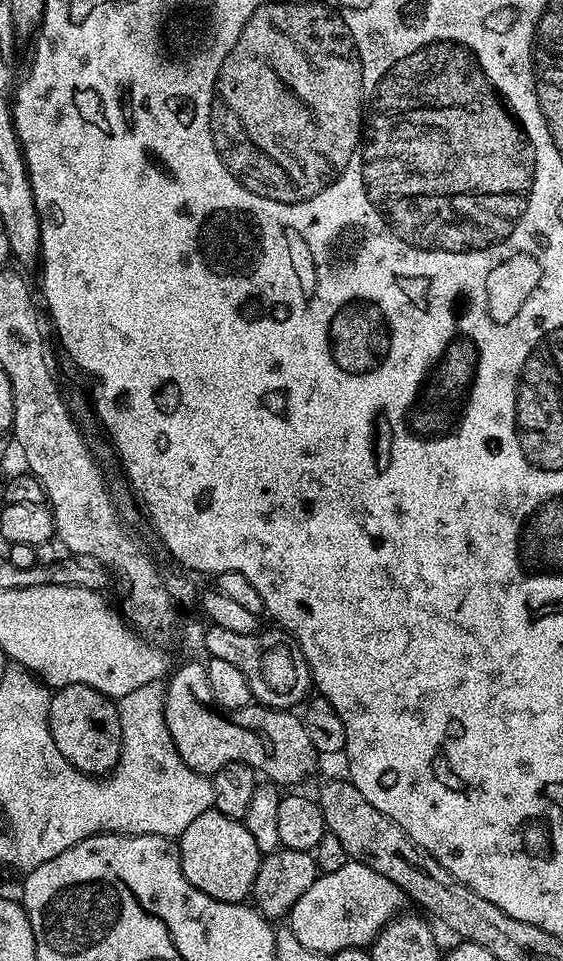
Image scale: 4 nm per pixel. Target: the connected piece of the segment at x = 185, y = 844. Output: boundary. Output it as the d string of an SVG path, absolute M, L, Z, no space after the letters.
M215 810L198 814L178 838L178 847L182 874L186 874L190 886L198 886L202 894L210 894L218 902L239 904L251 897L262 854L243 820L226 818L226 814Z

